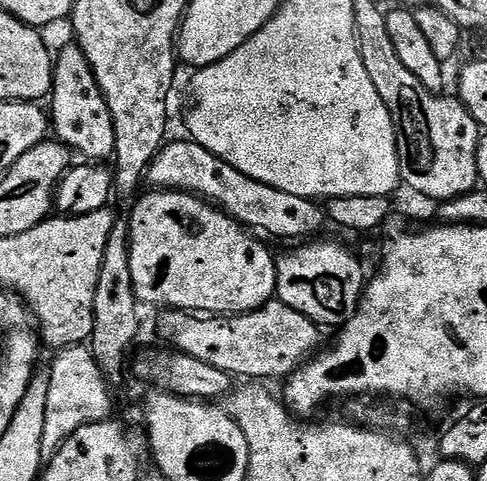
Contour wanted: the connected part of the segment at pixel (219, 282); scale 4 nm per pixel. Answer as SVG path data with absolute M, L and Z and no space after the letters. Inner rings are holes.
M148 190L148 193L146 192L135 201L129 222L130 273L133 278L133 290L141 305L161 304L159 307L164 310L183 310L193 314L239 314L263 308L269 300L275 297L277 257L272 256L271 250L263 244L263 242L265 243L263 239L257 238L244 225L227 216L225 212L221 212L215 204L209 204L208 201L201 200L200 197L193 196L190 192L173 192L171 190Z

